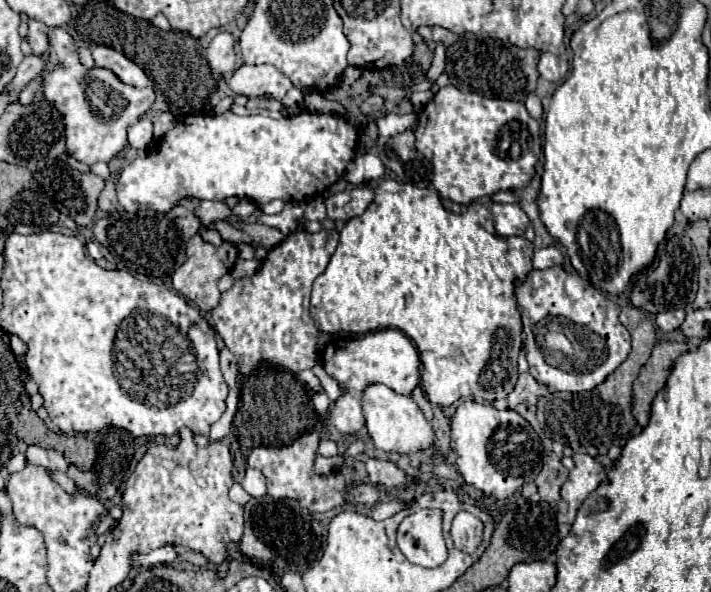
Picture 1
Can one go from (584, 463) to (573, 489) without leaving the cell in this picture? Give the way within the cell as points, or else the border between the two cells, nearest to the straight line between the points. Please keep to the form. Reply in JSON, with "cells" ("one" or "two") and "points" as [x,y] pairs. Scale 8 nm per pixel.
{"cells":"one","points":[[583,477]]}

